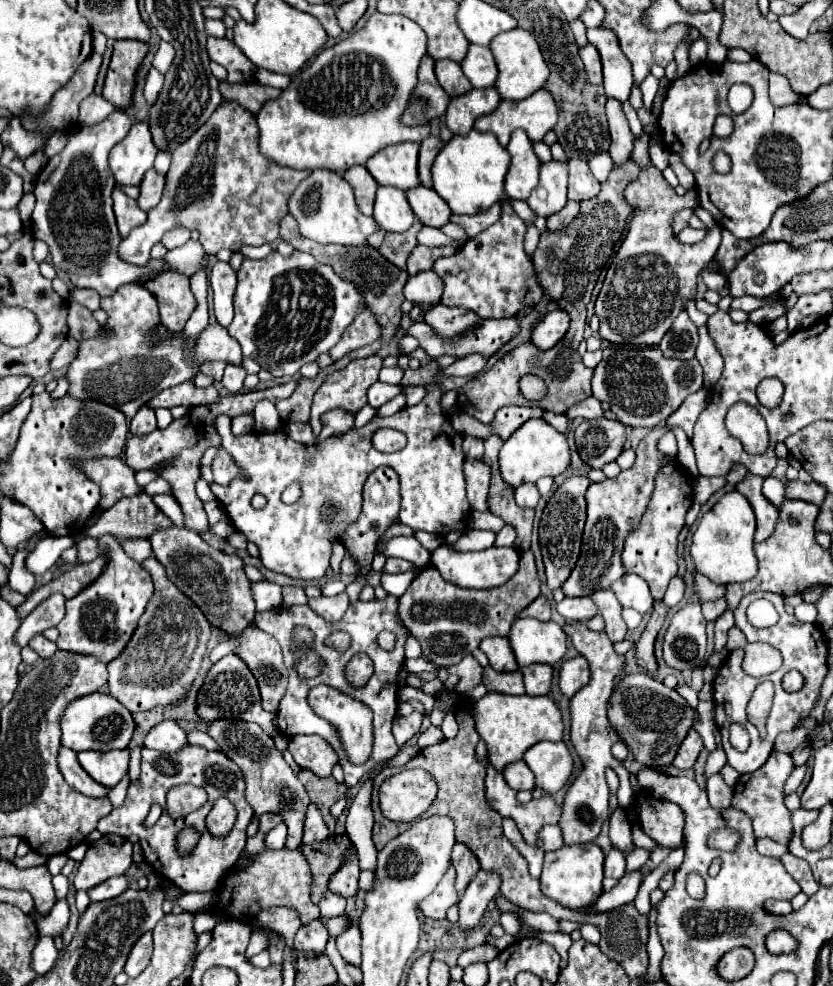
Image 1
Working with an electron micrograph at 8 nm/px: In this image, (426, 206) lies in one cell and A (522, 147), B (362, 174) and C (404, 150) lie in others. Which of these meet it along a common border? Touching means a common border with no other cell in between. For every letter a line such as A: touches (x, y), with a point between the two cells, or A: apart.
A: apart
B: apart
C: touches (412, 188)

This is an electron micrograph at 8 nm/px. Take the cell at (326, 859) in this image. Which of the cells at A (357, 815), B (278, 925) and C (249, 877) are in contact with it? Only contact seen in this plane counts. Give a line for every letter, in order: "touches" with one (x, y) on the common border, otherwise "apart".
A: touches (348, 838)
B: apart
C: touches (311, 874)

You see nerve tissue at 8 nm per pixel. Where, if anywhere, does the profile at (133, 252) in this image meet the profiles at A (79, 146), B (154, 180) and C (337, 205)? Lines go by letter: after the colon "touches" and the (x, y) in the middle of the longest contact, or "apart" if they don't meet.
A: touches (127, 261)
B: touches (161, 195)
C: touches (293, 191)

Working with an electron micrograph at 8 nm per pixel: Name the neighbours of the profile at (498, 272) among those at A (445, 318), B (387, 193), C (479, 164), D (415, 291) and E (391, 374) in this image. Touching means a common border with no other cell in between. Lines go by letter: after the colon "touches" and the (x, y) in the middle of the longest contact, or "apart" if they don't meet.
A: touches (464, 307)
B: apart
C: touches (514, 211)
D: touches (442, 281)
E: apart

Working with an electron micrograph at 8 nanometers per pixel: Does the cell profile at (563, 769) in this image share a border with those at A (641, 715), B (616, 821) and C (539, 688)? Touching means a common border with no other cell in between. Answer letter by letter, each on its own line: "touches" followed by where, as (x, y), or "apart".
A: apart
B: apart
C: apart

